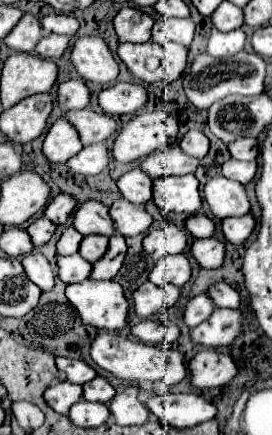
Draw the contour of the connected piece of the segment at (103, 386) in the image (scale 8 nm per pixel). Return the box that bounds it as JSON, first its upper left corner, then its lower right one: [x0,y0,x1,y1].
[84,376,116,404]

